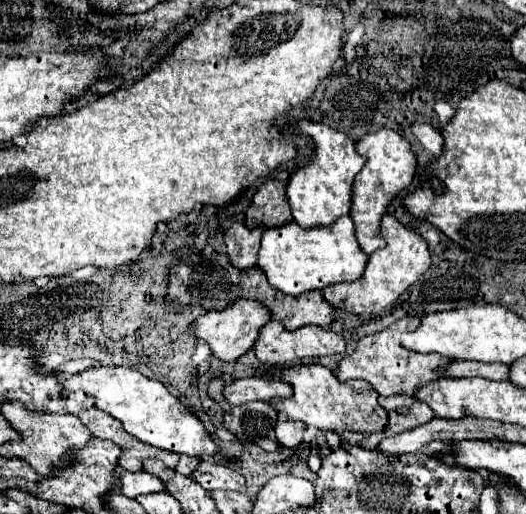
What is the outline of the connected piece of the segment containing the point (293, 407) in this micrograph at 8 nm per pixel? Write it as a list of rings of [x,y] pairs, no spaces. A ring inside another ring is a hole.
[[[299,363],[293,367],[267,371],[263,377],[289,383],[293,387],[293,397],[275,405],[278,411],[285,411],[295,421],[303,421],[321,431],[357,431],[375,433],[387,425],[387,411],[377,403],[379,393],[371,389],[367,381],[345,381],[341,383],[333,371],[319,363]]]

